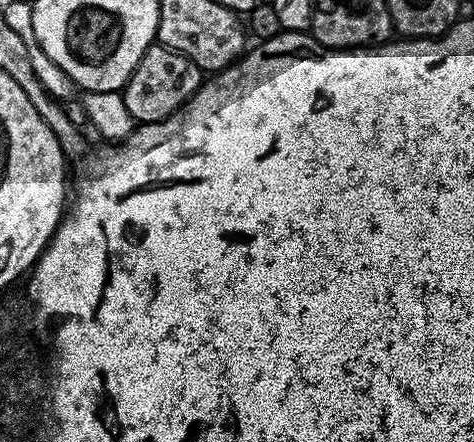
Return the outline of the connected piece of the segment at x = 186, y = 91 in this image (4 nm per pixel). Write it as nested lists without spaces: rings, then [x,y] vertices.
[[[154,42],[142,54],[132,77],[122,89],[126,110],[130,110],[133,121],[153,124],[173,116],[191,96],[200,89],[202,73],[200,67],[182,54],[170,50],[165,44]]]

